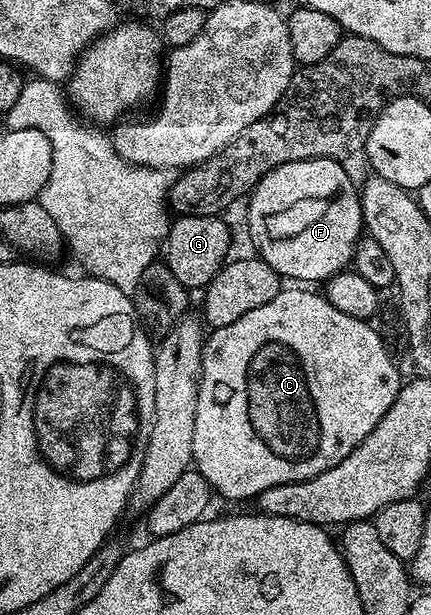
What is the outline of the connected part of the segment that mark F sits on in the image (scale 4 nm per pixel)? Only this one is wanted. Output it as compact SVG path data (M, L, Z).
M337 159L292 161L262 176L250 192L246 223L250 226L250 239L258 250L255 251L257 258L272 265L272 269L283 280L297 281L302 285L322 285L353 264L354 251L364 235L362 207L359 188L356 185L354 188L349 173L342 167L345 166Z

